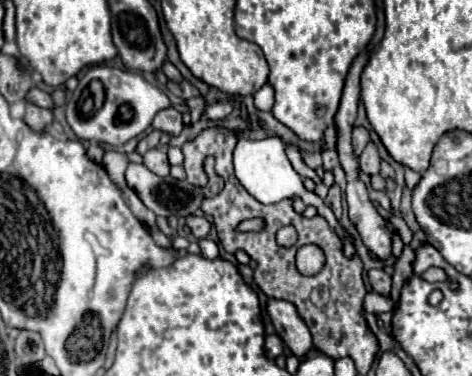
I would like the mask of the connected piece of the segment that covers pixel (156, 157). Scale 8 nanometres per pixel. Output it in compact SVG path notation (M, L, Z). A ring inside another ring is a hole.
M153 148L153 150L147 150L143 154L143 164L155 172L157 176L169 176L169 160L167 160L167 154L159 148Z

